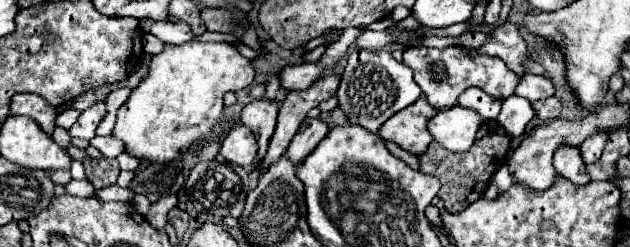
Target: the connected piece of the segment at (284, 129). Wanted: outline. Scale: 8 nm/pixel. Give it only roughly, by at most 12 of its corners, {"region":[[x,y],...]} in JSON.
{"region":[[328,75],[304,91],[290,91],[280,105],[276,131],[258,173],[286,153],[306,119],[338,89]]}

